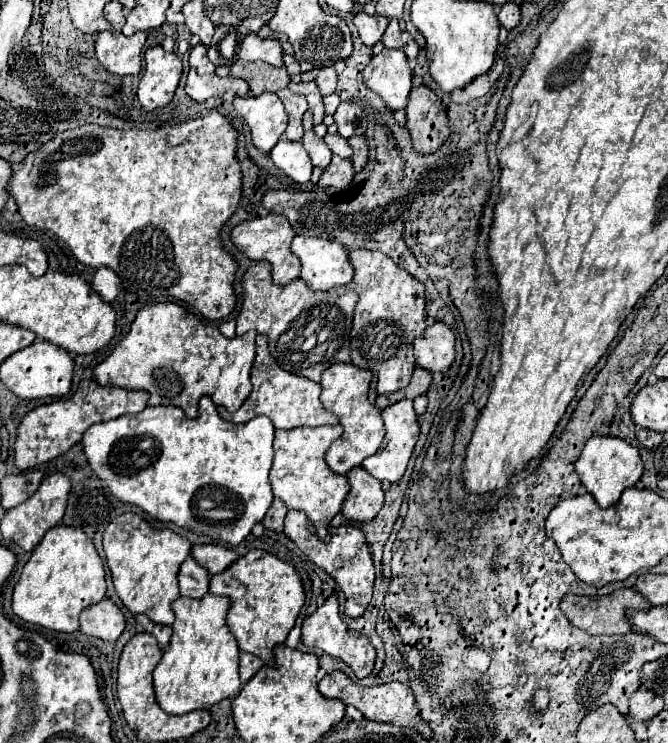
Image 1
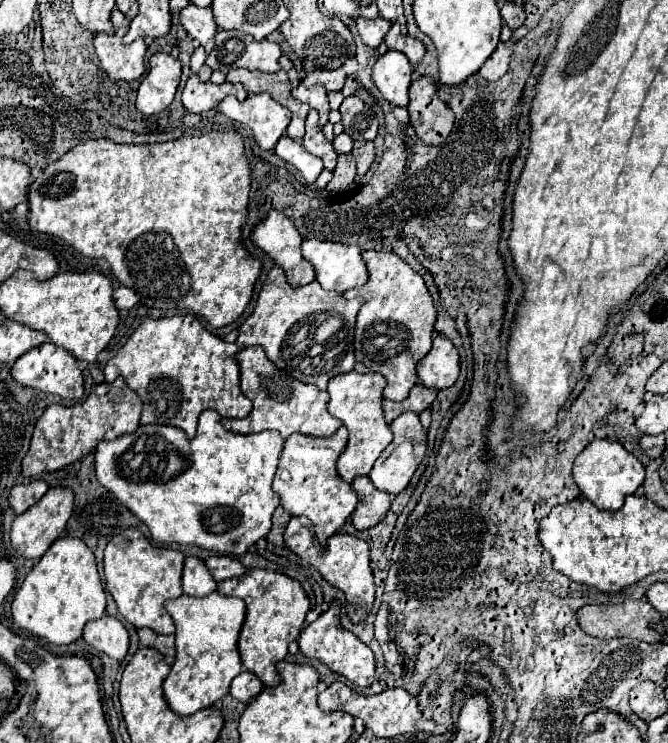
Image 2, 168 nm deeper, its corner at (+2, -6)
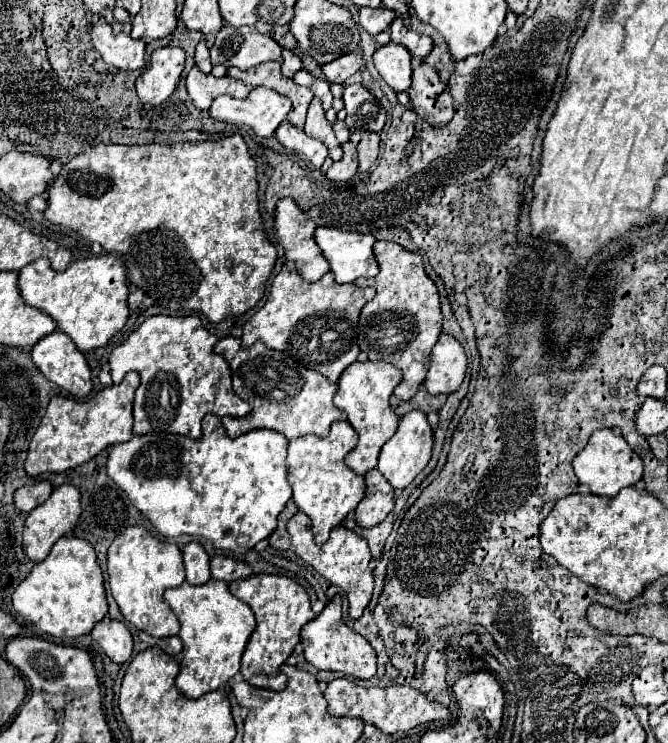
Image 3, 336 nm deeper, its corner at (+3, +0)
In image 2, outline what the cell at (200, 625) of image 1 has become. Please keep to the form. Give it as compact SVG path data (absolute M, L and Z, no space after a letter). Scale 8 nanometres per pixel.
M214 591L212 595L206 595L206 597L180 595L178 599L166 601L164 607L176 623L176 633L174 633L176 635L176 659L174 659L172 669L162 685L164 699L176 715L188 717L200 709L212 707L218 699L228 695L232 679L242 671L242 663L240 663L240 655L238 655L238 633L240 633L240 627L244 623L246 605L238 597L224 597L224 595Z

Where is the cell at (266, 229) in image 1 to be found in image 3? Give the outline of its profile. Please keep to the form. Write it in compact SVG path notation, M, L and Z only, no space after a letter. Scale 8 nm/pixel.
M285 197L277 203L277 215L275 215L275 233L277 233L277 239L281 243L281 247L285 249L285 255L287 259L291 259L299 273L307 279L307 281L317 281L321 279L327 271L329 271L329 263L325 261L319 245L315 243L315 233L317 225L313 219L309 219L309 215L305 215L305 211L299 209L299 205L291 199L291 197Z

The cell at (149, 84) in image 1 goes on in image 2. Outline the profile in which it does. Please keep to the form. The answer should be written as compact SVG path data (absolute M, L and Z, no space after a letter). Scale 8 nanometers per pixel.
M168 53L150 57L150 71L142 79L136 95L136 109L144 115L164 111L172 101L180 83L180 61Z

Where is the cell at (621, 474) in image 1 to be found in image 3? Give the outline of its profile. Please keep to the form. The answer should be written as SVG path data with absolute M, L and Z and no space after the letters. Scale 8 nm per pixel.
M599 429L591 435L585 449L575 455L573 469L575 469L579 483L587 485L591 493L603 495L603 497L615 497L623 487L631 487L641 479L643 461L627 445L627 441L621 435L615 435L611 429Z

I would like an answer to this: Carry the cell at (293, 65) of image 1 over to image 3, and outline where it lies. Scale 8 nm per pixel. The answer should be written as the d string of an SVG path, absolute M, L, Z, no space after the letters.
M283 51L283 75L285 77L293 77L303 65L301 65L301 59L295 55L295 53L291 53L291 51Z

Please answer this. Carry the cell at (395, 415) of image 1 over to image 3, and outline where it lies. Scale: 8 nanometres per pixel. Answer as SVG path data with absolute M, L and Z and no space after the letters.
M411 411L399 421L397 433L383 445L379 453L379 465L377 469L383 473L383 477L391 483L395 491L405 489L429 463L433 451L433 429L427 423L427 415L421 411Z

